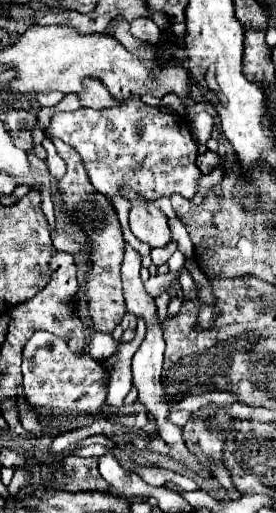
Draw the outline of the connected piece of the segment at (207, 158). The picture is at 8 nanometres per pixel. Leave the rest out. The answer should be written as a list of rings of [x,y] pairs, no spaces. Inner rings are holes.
[[[208,149],[200,150],[196,163],[199,165],[203,175],[209,175],[213,169],[217,169],[221,165],[221,157],[219,157],[219,153],[213,153],[213,151]]]

